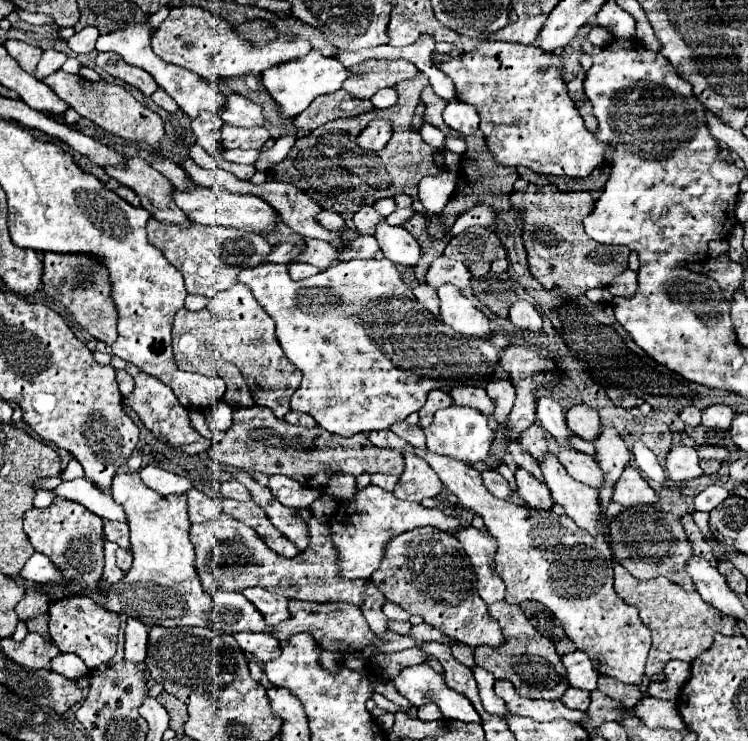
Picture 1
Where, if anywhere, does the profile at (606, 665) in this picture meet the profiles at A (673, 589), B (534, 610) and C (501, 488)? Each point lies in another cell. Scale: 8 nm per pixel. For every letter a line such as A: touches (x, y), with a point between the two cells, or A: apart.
A: touches (637, 613)
B: touches (555, 617)
C: touches (488, 489)

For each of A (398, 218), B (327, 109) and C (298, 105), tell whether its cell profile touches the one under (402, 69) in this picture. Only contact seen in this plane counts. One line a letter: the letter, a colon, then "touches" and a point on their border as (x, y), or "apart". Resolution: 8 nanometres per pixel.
A: apart
B: touches (352, 95)
C: touches (346, 77)

